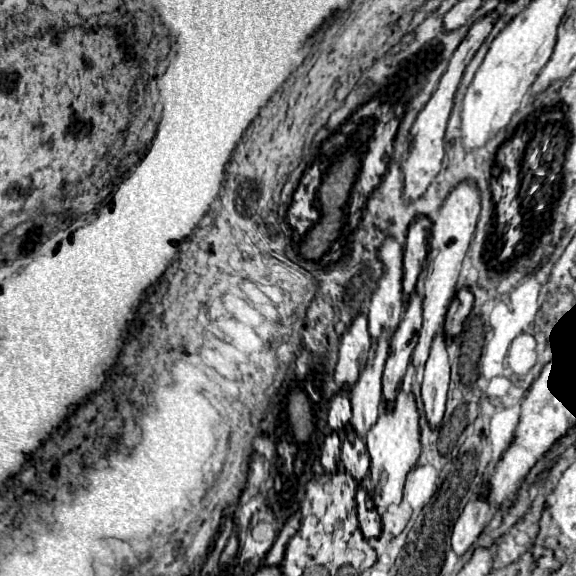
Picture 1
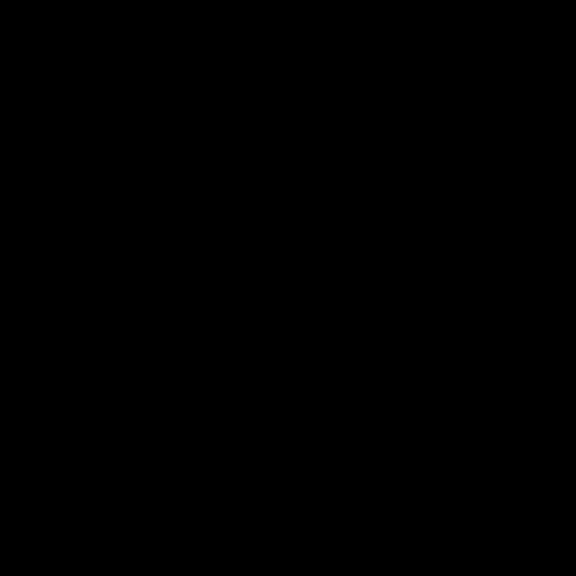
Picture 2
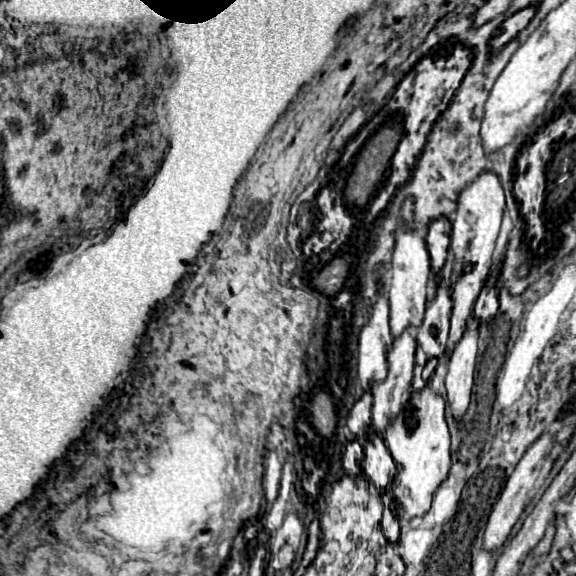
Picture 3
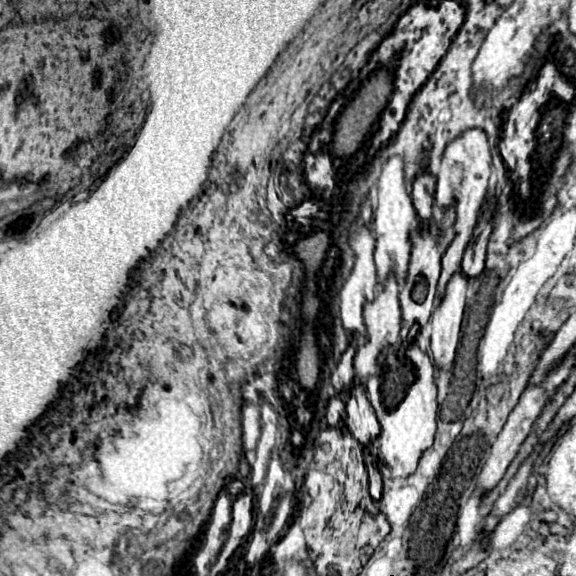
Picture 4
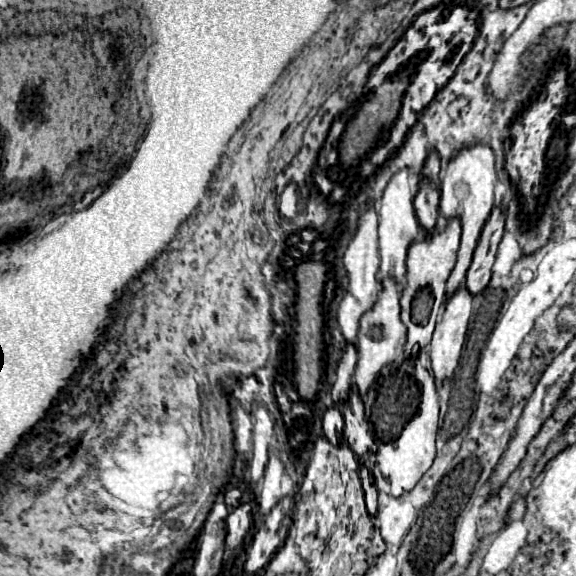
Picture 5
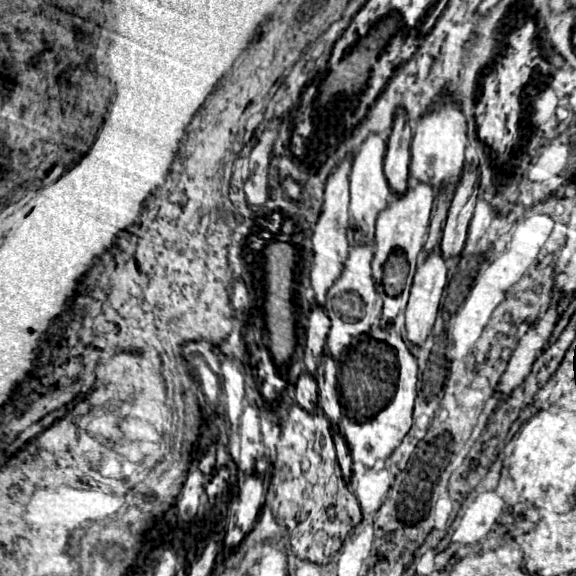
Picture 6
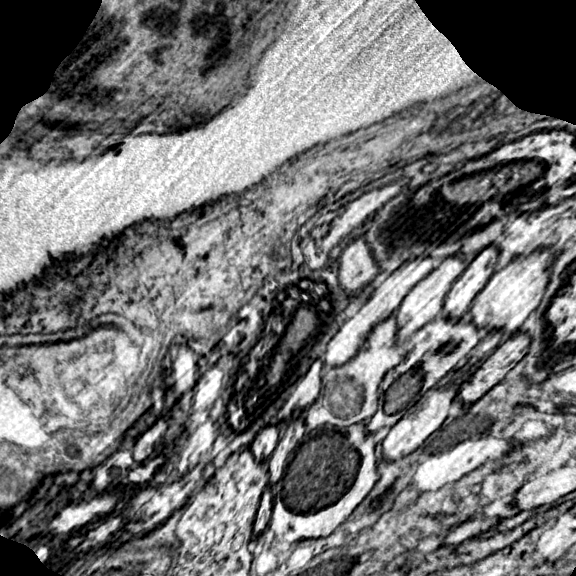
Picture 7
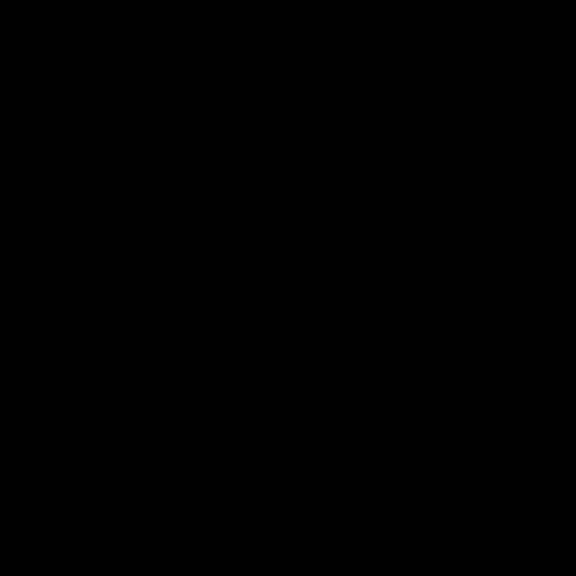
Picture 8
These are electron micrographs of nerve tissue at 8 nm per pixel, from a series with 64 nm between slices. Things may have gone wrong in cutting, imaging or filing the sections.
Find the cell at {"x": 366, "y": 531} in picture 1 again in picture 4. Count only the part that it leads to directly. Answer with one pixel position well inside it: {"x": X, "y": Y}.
{"x": 376, "y": 489}

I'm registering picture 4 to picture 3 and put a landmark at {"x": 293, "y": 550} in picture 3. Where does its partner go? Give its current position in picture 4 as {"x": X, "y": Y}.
{"x": 276, "y": 513}

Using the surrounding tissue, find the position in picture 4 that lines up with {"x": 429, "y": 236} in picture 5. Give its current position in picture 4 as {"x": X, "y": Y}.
{"x": 428, "y": 215}

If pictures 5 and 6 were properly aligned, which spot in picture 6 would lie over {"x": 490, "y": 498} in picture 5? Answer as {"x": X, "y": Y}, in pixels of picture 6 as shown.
{"x": 465, "y": 467}

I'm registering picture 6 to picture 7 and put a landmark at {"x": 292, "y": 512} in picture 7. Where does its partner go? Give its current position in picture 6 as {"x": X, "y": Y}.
{"x": 366, "y": 431}

